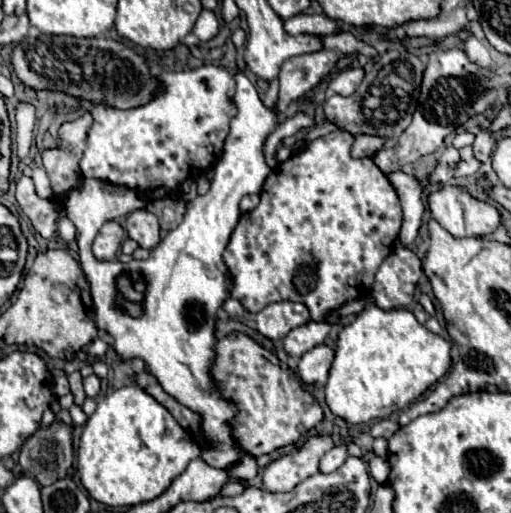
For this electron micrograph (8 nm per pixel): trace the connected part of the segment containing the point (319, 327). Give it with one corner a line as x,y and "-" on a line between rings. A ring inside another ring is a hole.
315,321
307,323
303,327
297,327
283,339
283,349
293,357
301,357
315,345
323,343
330,329
331,327
327,323
315,323

